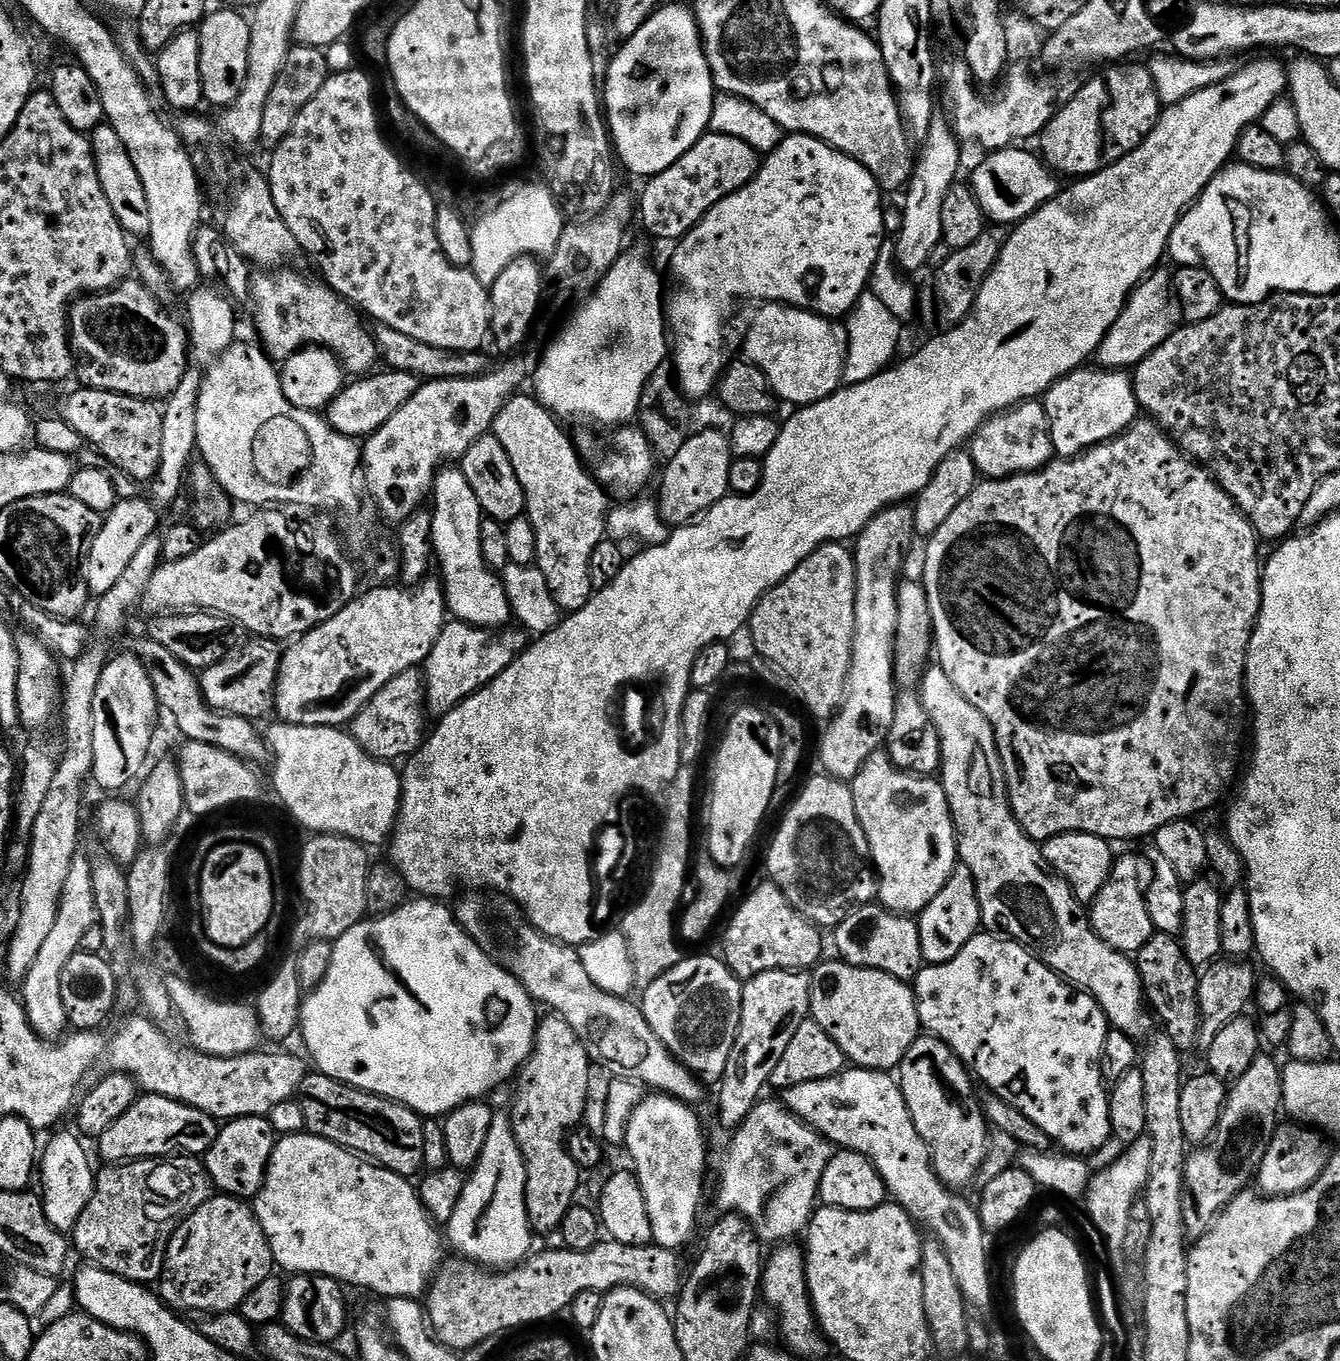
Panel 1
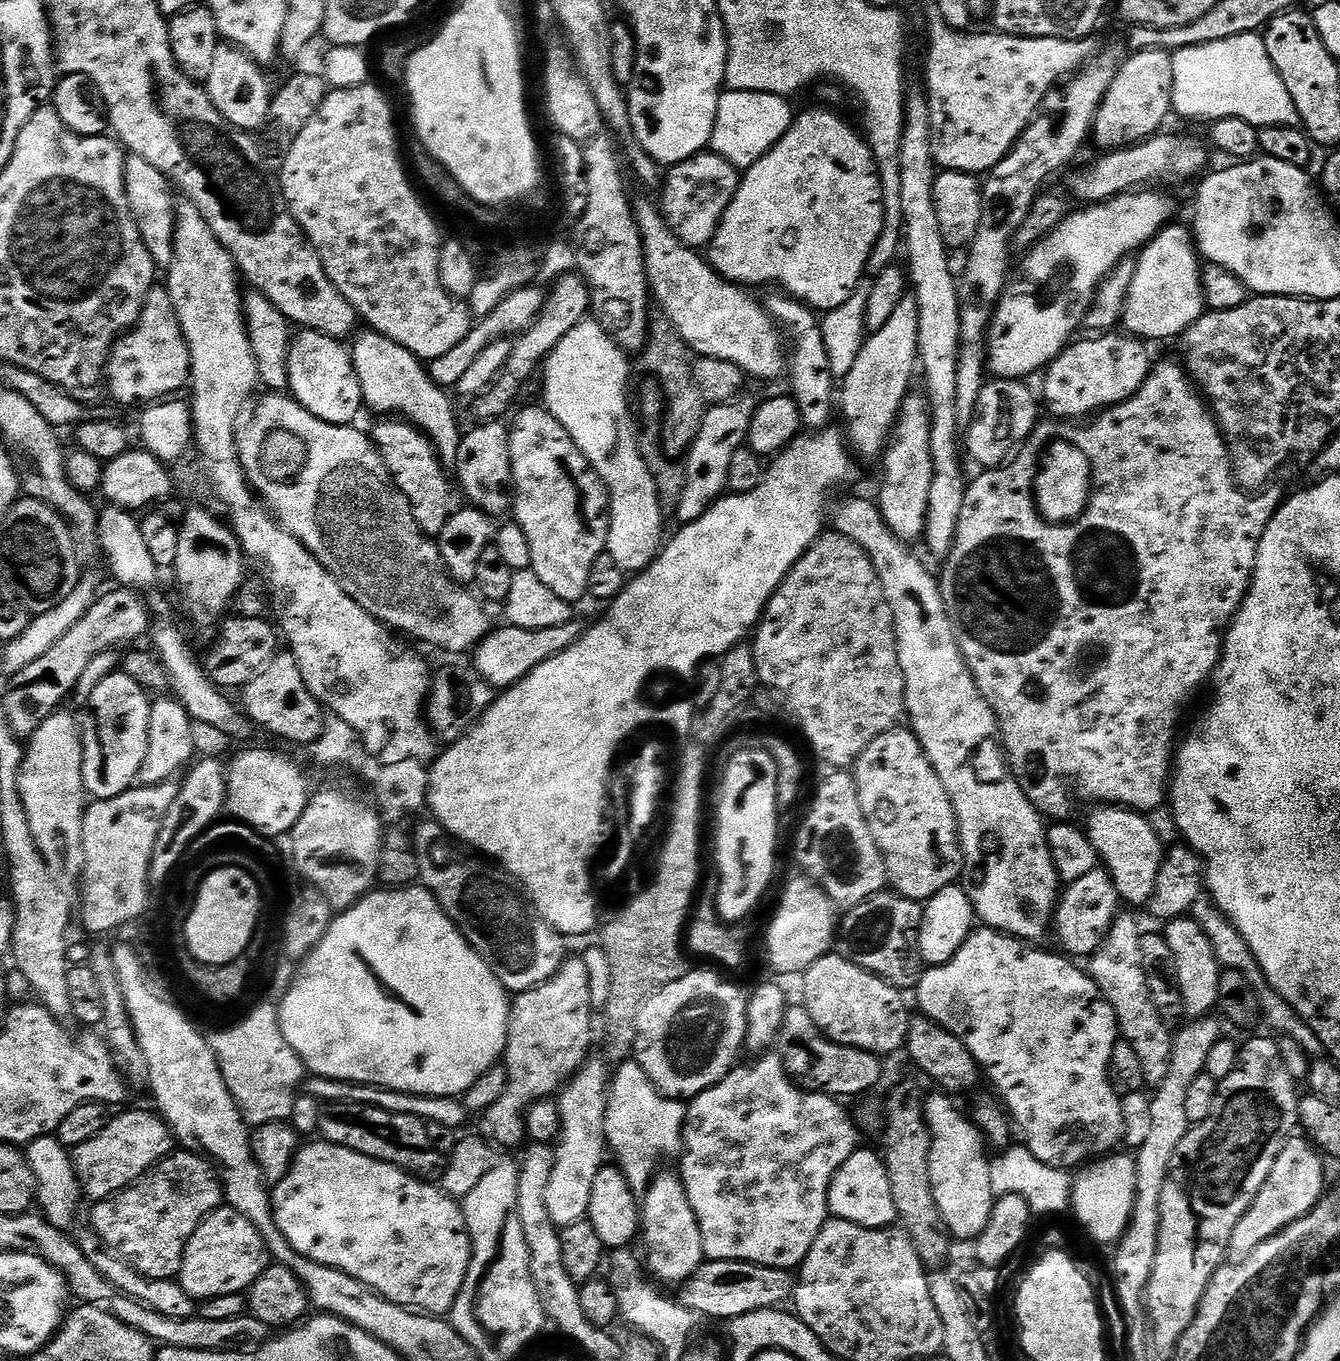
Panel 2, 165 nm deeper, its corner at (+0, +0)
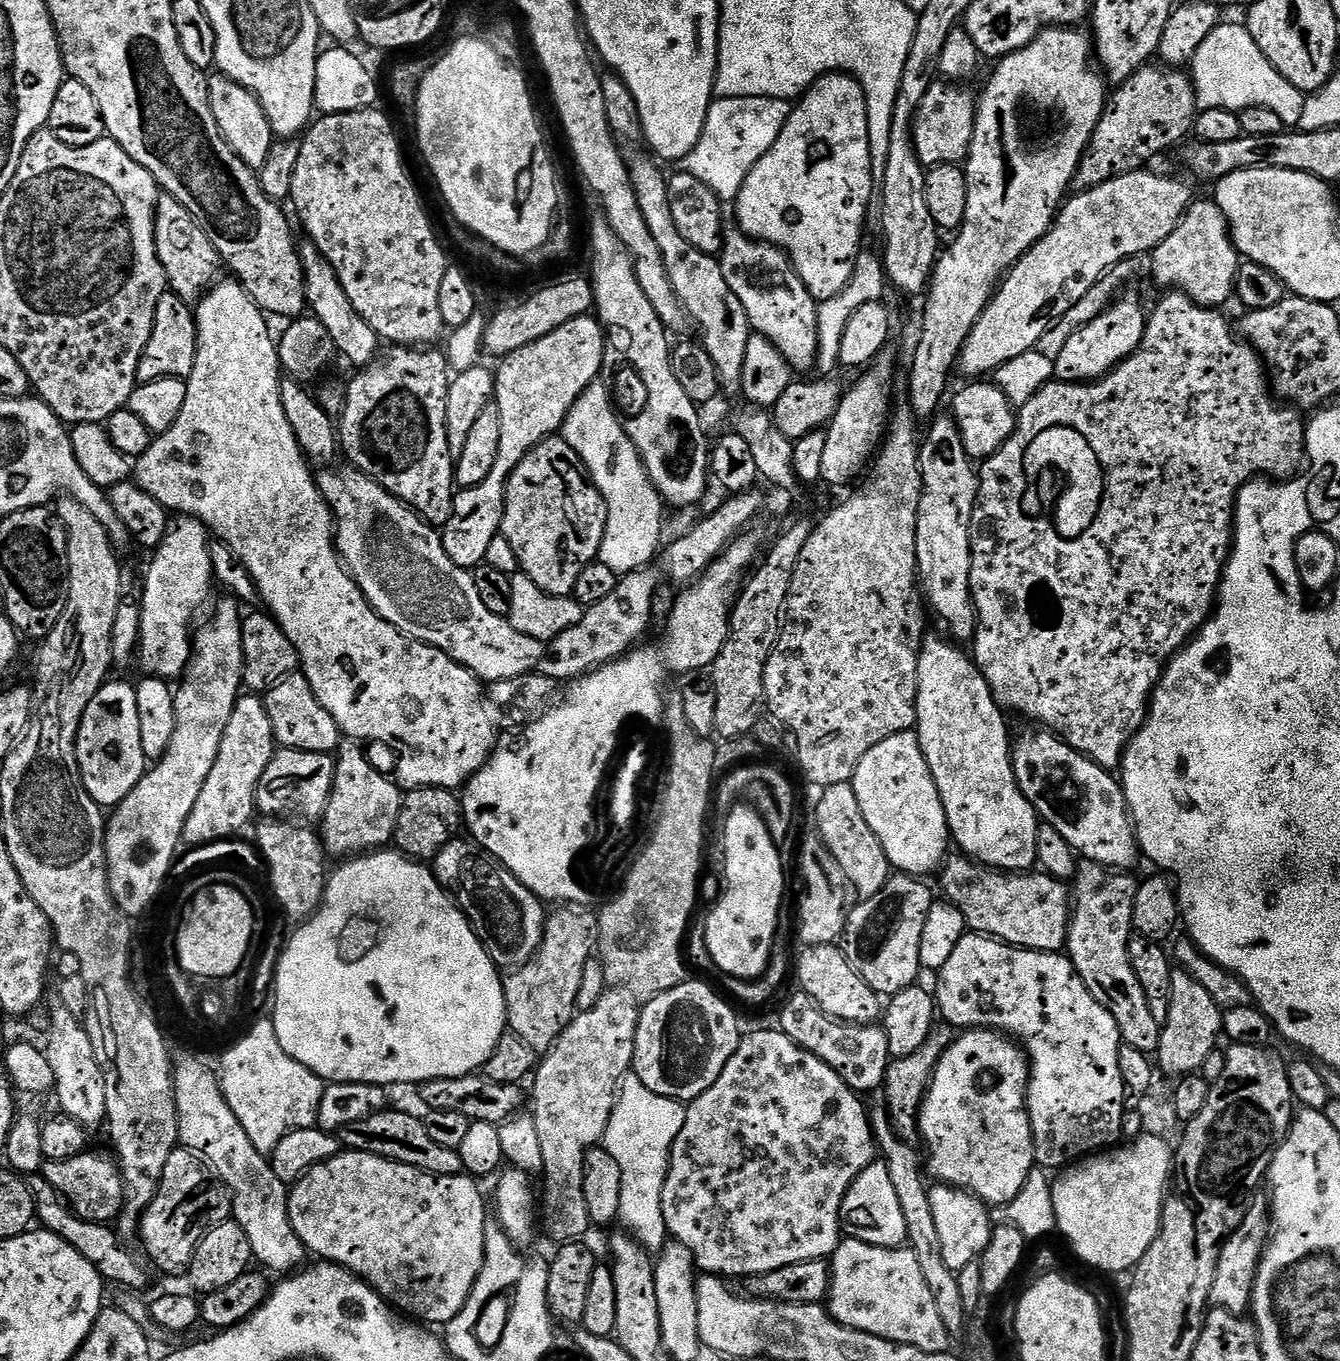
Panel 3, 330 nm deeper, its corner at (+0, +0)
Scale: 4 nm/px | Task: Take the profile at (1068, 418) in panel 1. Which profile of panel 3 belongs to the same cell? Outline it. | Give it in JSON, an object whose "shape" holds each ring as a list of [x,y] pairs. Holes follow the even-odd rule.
{"shape":[[[1125,291],[1092,322],[1071,334],[1066,346],[1055,360],[1055,379],[1057,381],[1066,384],[1079,384],[1098,380],[1101,376],[1108,375],[1130,354],[1136,352],[1144,337],[1146,308],[1140,305],[1139,298],[1130,291]]]}

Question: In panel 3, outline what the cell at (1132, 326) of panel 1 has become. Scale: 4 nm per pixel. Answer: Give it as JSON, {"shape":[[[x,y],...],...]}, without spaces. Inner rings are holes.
{"shape":[[[1193,199],[1170,238],[1152,249],[1150,259],[1152,276],[1164,290],[1183,292],[1203,308],[1219,309],[1224,306],[1220,304],[1233,299],[1236,271],[1242,257],[1232,245],[1232,233],[1228,231],[1226,218],[1215,199]]]}

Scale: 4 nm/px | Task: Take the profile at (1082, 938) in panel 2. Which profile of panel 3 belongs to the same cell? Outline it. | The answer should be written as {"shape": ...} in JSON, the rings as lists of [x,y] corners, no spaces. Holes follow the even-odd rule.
{"shape":[[[963,854],[949,855],[939,869],[939,876],[943,899],[962,910],[965,925],[973,933],[991,936],[1016,948],[1032,948],[1036,952],[1060,952],[1067,945],[1070,888],[1065,881],[1056,880],[1039,870],[1002,872],[999,868],[985,868]]]}

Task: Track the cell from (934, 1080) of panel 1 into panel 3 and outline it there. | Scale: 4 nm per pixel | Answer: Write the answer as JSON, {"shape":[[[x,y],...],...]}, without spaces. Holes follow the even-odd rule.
{"shape":[[[939,1182],[929,1187],[928,1197],[934,1223],[938,1225],[938,1246],[942,1262],[946,1262],[946,1266],[950,1266],[952,1272],[958,1273],[970,1263],[979,1261],[986,1246],[990,1246],[994,1227],[994,1220],[988,1217],[989,1205],[979,1200],[973,1192],[966,1192],[963,1188],[950,1188],[947,1184]]]}

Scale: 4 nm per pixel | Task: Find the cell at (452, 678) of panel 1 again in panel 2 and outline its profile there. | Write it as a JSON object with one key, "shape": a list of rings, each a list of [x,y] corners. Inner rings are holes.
{"shape":[[[574,618],[569,624],[562,626],[549,626],[546,630],[522,630],[511,626],[504,628],[493,627],[488,635],[476,645],[471,653],[471,667],[484,679],[494,690],[511,688],[512,685],[526,678],[530,670],[542,666],[554,654],[562,654],[574,643],[582,631],[582,624],[579,619]]]}

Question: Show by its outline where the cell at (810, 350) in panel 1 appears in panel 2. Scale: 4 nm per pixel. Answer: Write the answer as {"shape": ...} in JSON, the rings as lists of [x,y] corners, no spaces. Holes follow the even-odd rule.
{"shape":[[[633,199],[631,205],[644,247],[651,299],[678,330],[684,345],[696,356],[734,362],[751,379],[772,380],[781,375],[786,368],[786,344],[763,305],[747,296],[741,285],[726,282],[697,249],[687,248],[666,226],[653,201]]]}

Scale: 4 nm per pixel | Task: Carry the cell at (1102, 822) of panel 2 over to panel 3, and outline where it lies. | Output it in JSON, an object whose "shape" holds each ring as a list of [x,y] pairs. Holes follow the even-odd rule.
{"shape":[[[1040,730],[1037,736],[1032,732],[1024,732],[1017,740],[1015,737],[1012,769],[1016,771],[1016,780],[1020,784],[1022,794],[1034,806],[1036,815],[1043,823],[1054,826],[1054,830],[1058,830],[1058,834],[1062,834],[1062,838],[1070,842],[1077,857],[1083,858],[1087,863],[1100,864],[1113,870],[1132,870],[1136,860],[1141,859],[1123,787],[1109,769],[1098,766],[1089,756],[1074,750],[1056,733],[1047,730]]]}

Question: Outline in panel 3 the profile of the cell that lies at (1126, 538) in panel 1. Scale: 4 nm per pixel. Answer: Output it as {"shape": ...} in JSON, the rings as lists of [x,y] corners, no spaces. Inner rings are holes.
{"shape":[[[1172,290],[1164,294],[1164,297],[1157,302],[1156,309],[1153,312],[1151,309],[1147,313],[1144,337],[1140,347],[1137,348],[1134,354],[1130,354],[1121,364],[1113,368],[1108,375],[1101,376],[1098,380],[1079,384],[1051,382],[1042,386],[1028,402],[1019,405],[1016,428],[1012,432],[1011,438],[992,456],[983,461],[978,468],[976,509],[972,515],[972,561],[970,562],[970,590],[972,591],[972,606],[976,614],[976,634],[970,641],[970,652],[975,659],[976,667],[980,669],[981,674],[986,678],[986,682],[992,691],[992,697],[994,697],[1005,713],[1017,712],[1018,715],[1025,716],[1028,720],[1037,720],[1040,726],[1043,726],[1049,732],[1056,733],[1071,748],[1084,753],[1098,766],[1109,770],[1119,769],[1120,761],[1124,759],[1124,752],[1128,749],[1128,743],[1132,741],[1137,730],[1144,725],[1144,717],[1148,714],[1152,692],[1156,689],[1156,683],[1160,681],[1162,662],[1175,656],[1181,648],[1185,647],[1188,641],[1204,627],[1205,620],[1214,611],[1218,589],[1224,574],[1224,565],[1228,563],[1228,554],[1232,550],[1237,492],[1239,492],[1245,480],[1255,477],[1257,474],[1263,474],[1268,478],[1291,478],[1301,471],[1302,465],[1306,460],[1304,450],[1305,417],[1300,417],[1303,415],[1295,407],[1281,406],[1277,403],[1273,393],[1270,391],[1270,380],[1266,375],[1266,365],[1260,353],[1237,335],[1233,325],[1232,328],[1228,325],[1228,320],[1222,313],[1223,311],[1214,308],[1203,308],[1201,304],[1195,304],[1183,292]]]}

